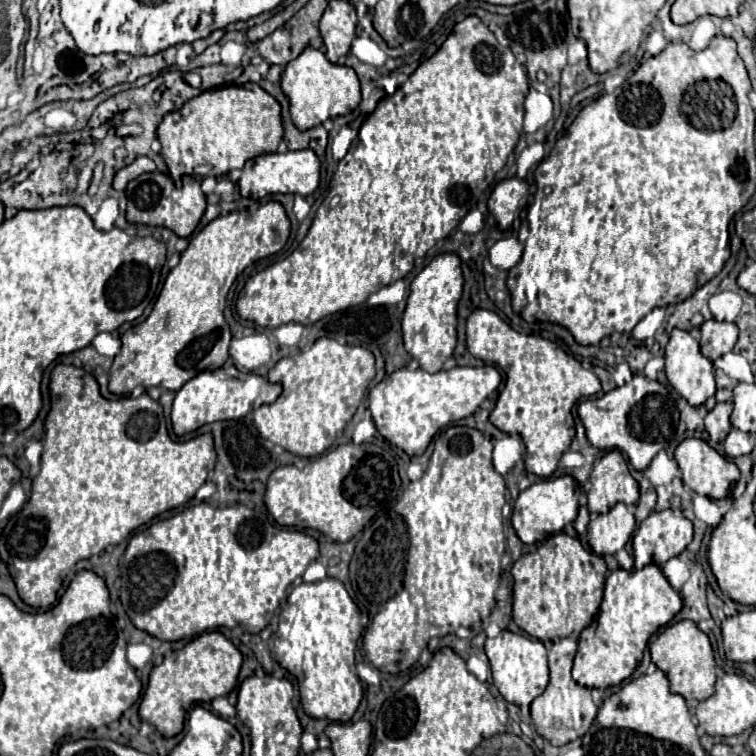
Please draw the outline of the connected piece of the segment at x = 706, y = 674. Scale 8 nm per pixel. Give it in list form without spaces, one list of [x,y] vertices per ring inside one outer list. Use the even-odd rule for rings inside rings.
[[[692,620],[676,622],[664,628],[658,636],[654,636],[650,642],[650,656],[652,662],[668,676],[670,692],[680,694],[686,700],[688,698],[706,700],[708,696],[712,696],[716,682],[716,674],[714,674],[716,662],[714,662],[712,646],[708,636],[702,630],[698,630],[698,626]]]

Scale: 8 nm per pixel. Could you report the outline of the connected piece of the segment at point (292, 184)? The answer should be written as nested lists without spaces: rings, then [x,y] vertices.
[[[294,150],[284,154],[262,154],[254,160],[248,160],[242,168],[242,176],[238,180],[240,194],[244,198],[260,200],[270,194],[302,194],[310,196],[320,182],[320,160],[312,150]]]

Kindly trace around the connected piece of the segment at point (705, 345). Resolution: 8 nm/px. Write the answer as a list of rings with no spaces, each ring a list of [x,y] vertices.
[[[706,320],[700,326],[700,350],[706,358],[716,360],[730,352],[738,340],[738,328],[730,322],[718,322],[718,320]]]

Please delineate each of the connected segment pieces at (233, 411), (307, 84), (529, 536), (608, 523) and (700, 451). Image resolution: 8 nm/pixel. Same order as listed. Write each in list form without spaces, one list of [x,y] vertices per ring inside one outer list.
[[[234,366],[220,368],[214,372],[200,372],[192,378],[184,388],[176,392],[174,406],[172,406],[172,430],[176,436],[184,436],[188,432],[198,430],[204,424],[220,422],[220,420],[238,420],[252,412],[254,400],[260,394],[260,386],[266,380],[256,374],[238,372]]]
[[[310,46],[284,68],[280,86],[290,102],[292,122],[300,130],[314,128],[328,118],[346,116],[360,104],[360,82],[356,72],[350,66],[330,64],[324,52]]]
[[[572,476],[547,478],[535,482],[520,492],[518,500],[514,502],[511,523],[524,544],[536,544],[546,540],[548,536],[560,532],[566,524],[570,524],[578,514],[578,484]]]
[[[620,502],[610,512],[590,518],[588,544],[598,556],[616,554],[620,548],[624,548],[634,528],[634,510]]]
[[[698,438],[682,440],[678,444],[678,448],[674,450],[674,458],[676,458],[678,468],[682,472],[684,486],[696,494],[702,494],[708,498],[726,498],[728,492],[732,490],[732,486],[740,478],[740,470],[736,468],[736,464],[732,460],[720,456],[714,448],[710,448],[704,440],[698,440]]]

